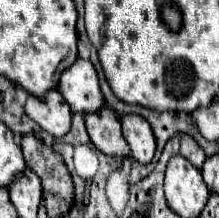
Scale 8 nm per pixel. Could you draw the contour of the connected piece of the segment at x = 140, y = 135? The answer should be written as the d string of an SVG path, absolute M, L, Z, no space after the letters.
M123 116L121 126L123 136L129 142L131 156L139 164L149 164L155 154L155 136L151 126L147 126L147 120L139 116Z

